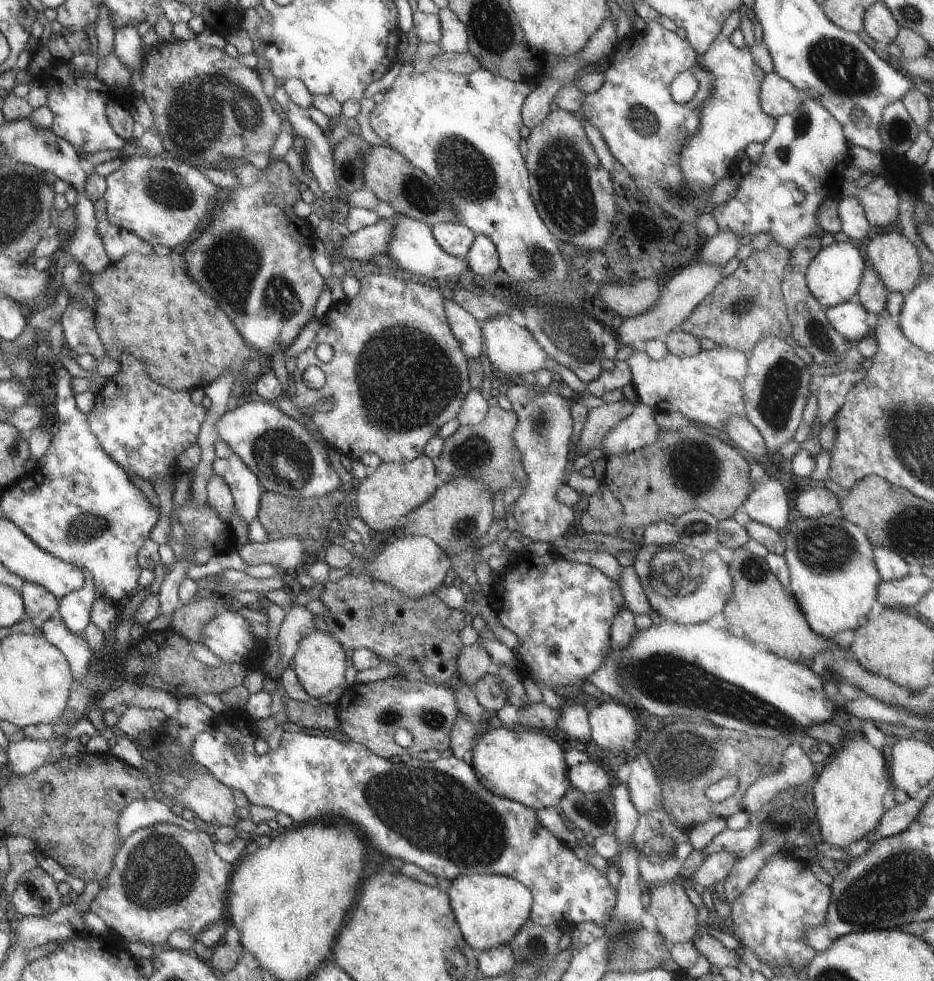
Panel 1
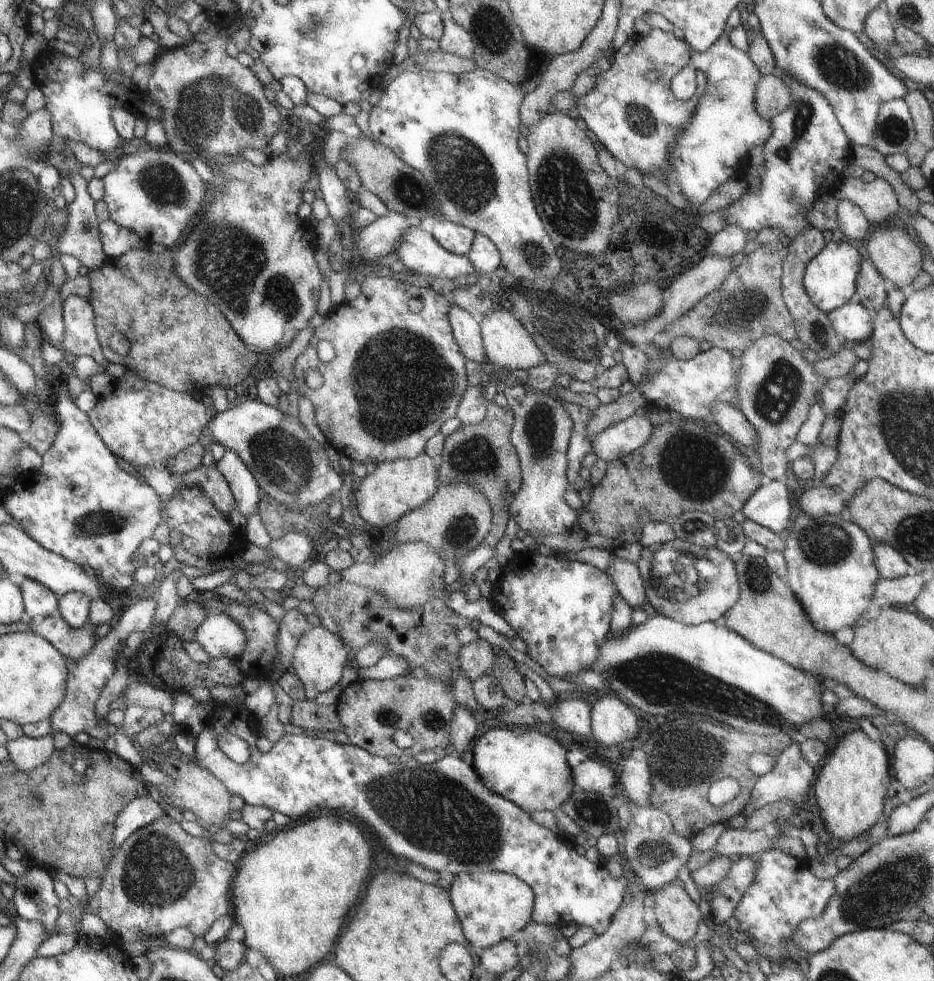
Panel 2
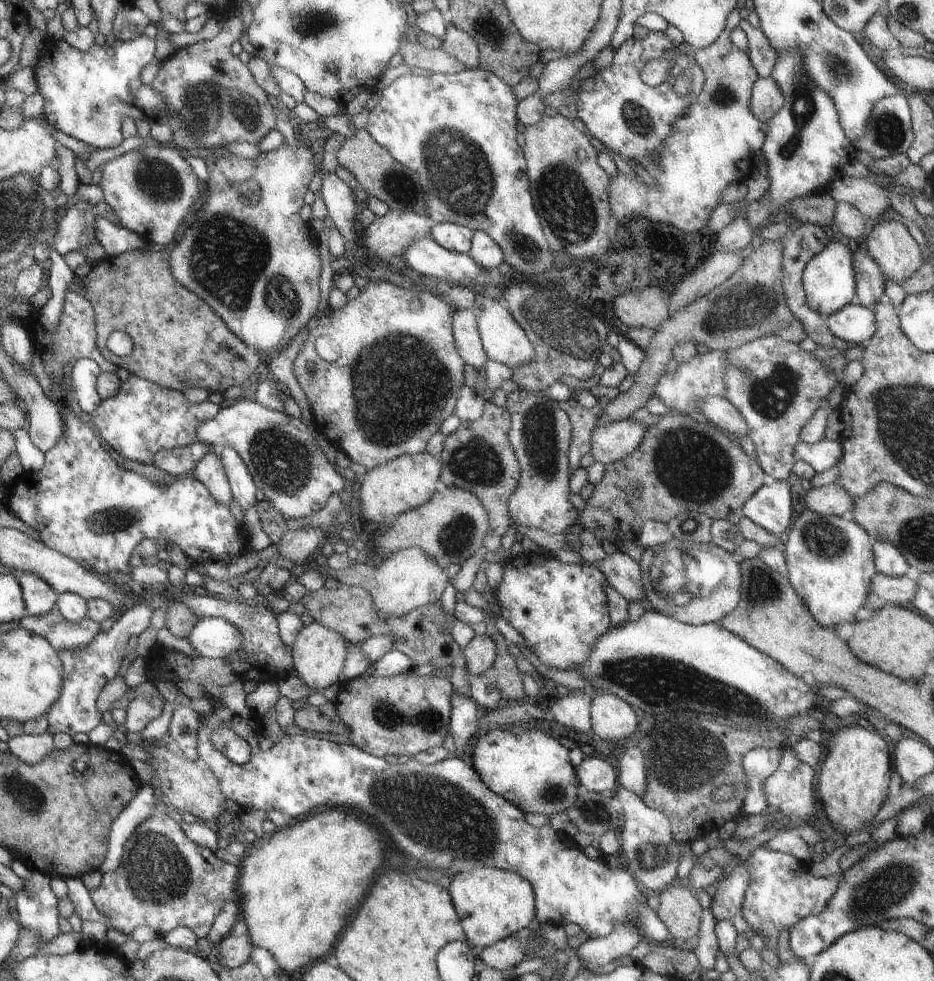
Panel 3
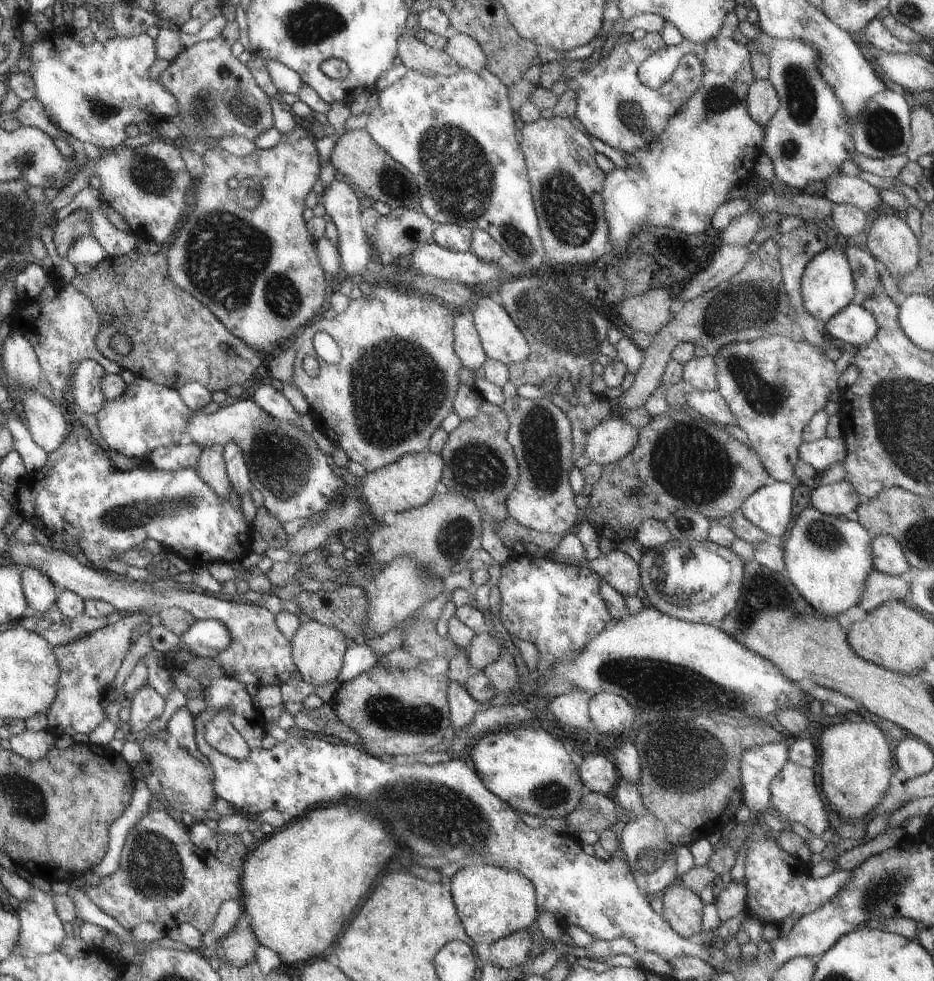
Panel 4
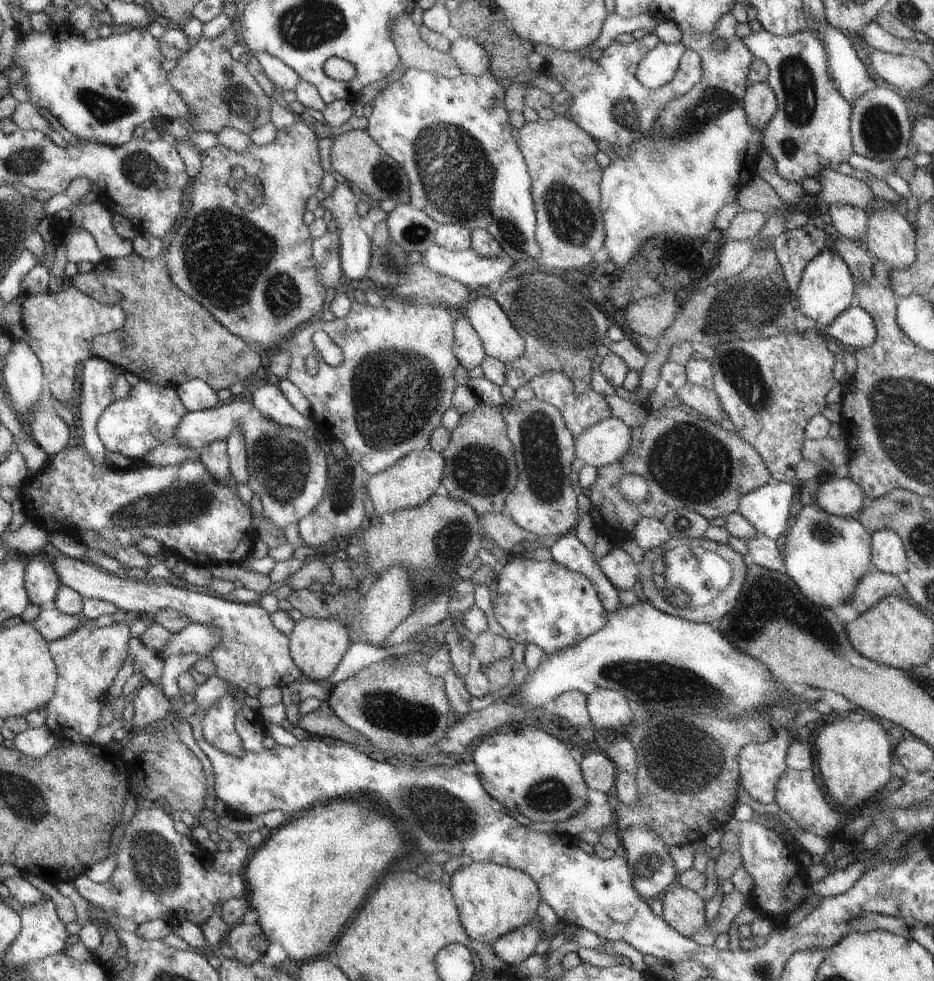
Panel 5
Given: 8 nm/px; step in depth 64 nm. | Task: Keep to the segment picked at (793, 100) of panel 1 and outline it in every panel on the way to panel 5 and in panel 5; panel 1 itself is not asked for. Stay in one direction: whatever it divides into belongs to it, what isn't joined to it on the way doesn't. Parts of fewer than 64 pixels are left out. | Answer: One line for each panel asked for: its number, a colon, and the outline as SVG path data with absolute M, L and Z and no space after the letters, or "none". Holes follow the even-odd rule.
2: M775 74L761 76L755 86L755 112L765 120L773 120L773 116L787 110L789 104L791 88L787 88L787 82Z
3: M771 76L755 80L755 84L751 88L749 110L753 112L753 116L757 120L761 120L761 122L767 124L767 120L771 116L775 116L783 104L785 104L783 92L781 92L779 84Z
4: M755 80L747 90L745 102L747 114L755 120L755 124L765 126L779 108L779 94L769 80Z
5: M765 80L747 86L745 96L743 96L743 110L745 110L747 122L757 132L761 132L765 128L765 124L771 120L771 116L775 116L777 98Z

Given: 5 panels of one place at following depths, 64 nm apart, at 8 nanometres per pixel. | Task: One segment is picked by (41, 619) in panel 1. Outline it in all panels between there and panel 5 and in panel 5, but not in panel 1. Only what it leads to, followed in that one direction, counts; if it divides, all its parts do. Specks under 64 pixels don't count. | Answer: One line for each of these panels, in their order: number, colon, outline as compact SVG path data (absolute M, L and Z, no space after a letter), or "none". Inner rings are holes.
2: M23 578L23 582L19 584L19 590L21 590L23 606L25 606L23 620L27 624L35 620L45 620L51 612L57 612L59 596L55 596L49 588L39 584L37 580Z
3: M19 574L19 586L21 586L27 616L37 618L37 616L45 616L47 612L55 610L55 602L59 596L39 576Z
4: M23 568L21 570L21 588L25 594L27 606L35 614L43 614L53 608L57 600L57 588L39 568Z
5: M43 550L43 554L31 554L29 562L25 566L25 578L23 578L29 602L39 608L49 608L57 590L59 590L59 578L53 570L53 564Z

